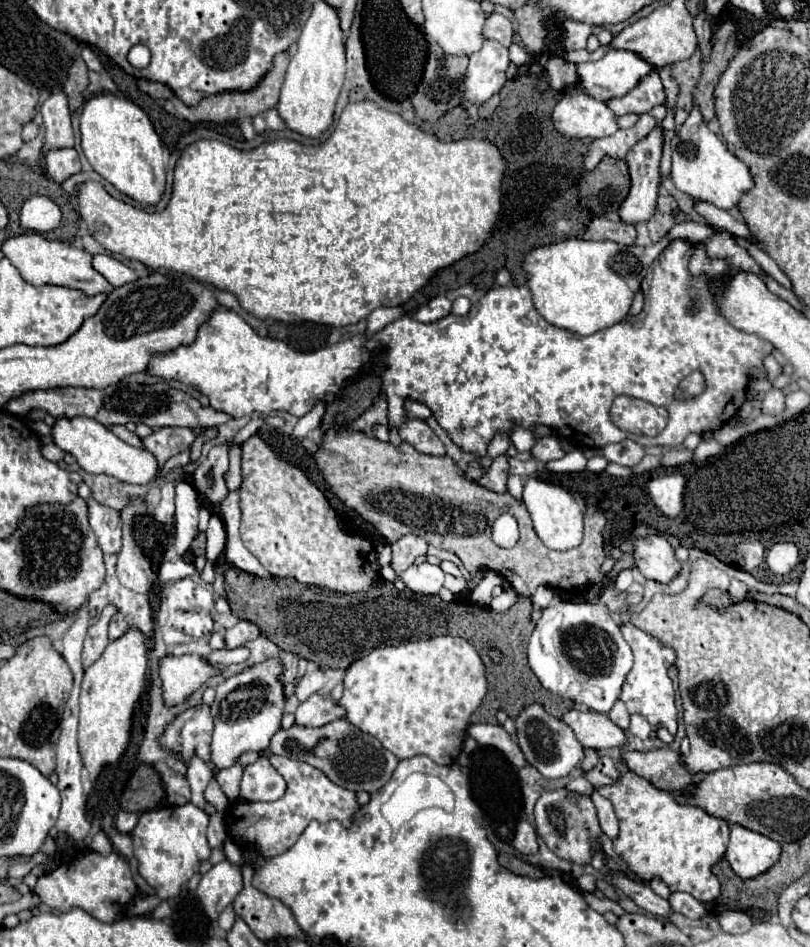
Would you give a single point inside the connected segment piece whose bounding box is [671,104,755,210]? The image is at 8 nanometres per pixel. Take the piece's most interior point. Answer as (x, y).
(703, 168)

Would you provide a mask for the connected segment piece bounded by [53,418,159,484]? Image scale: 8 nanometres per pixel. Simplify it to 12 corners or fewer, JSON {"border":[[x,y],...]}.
{"border":[[61,418],[55,444],[85,472],[151,484],[159,462],[91,418]]}

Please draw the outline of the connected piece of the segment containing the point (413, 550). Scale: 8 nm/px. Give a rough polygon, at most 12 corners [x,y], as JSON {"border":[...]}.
{"border":[[415,534],[393,544],[391,568],[401,574],[417,556],[427,542]]}

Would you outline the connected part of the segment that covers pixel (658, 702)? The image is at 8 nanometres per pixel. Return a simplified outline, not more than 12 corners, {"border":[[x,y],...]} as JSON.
{"border":[[633,624],[621,628],[635,662],[621,700],[655,728],[677,730],[667,668],[675,654]]}

